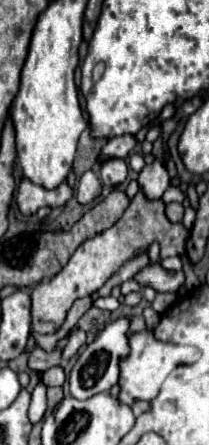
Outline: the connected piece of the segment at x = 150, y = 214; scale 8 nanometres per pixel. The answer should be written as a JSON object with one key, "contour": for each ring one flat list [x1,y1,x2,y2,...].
{"contour":[[140,189,116,225,84,241,76,249,76,253,70,257,70,261,64,265,64,269,56,273,56,277,40,281,34,287,32,291,32,329,36,333,56,333,60,325,64,323,72,303,80,297,86,297,98,291,126,261,134,257,136,249,148,247,152,241,158,241,160,259,166,259,166,257,184,253,186,237,188,237,188,231,184,229,184,225,170,223,168,217,164,215,164,201,162,199,150,201]]}

